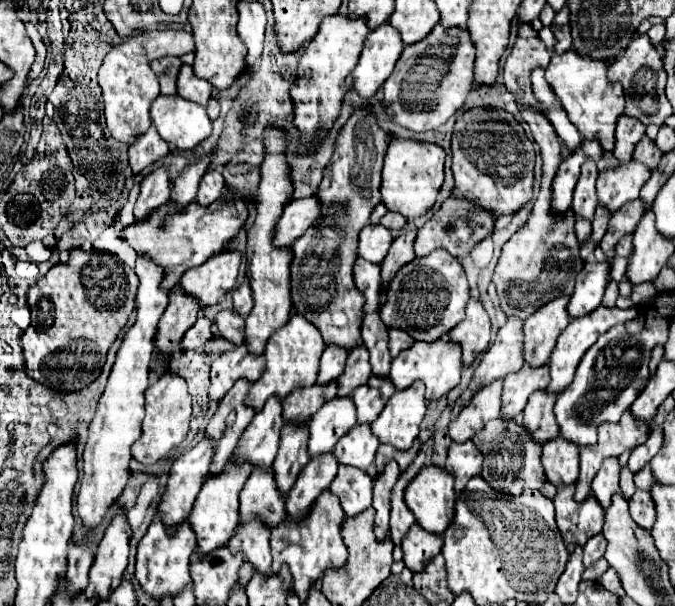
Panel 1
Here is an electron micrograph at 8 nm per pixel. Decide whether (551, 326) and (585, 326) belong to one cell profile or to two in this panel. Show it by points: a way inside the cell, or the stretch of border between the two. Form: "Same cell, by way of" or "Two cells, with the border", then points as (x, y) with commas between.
Two cells, with the border (548, 364), (561, 331), (569, 325), (571, 319)

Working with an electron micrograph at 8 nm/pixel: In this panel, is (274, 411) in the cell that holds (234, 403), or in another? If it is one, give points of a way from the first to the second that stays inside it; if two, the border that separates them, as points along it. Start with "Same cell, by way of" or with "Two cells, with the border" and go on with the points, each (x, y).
Two cells, with the border (233, 456), (239, 439), (241, 439), (245, 429), (258, 412)

